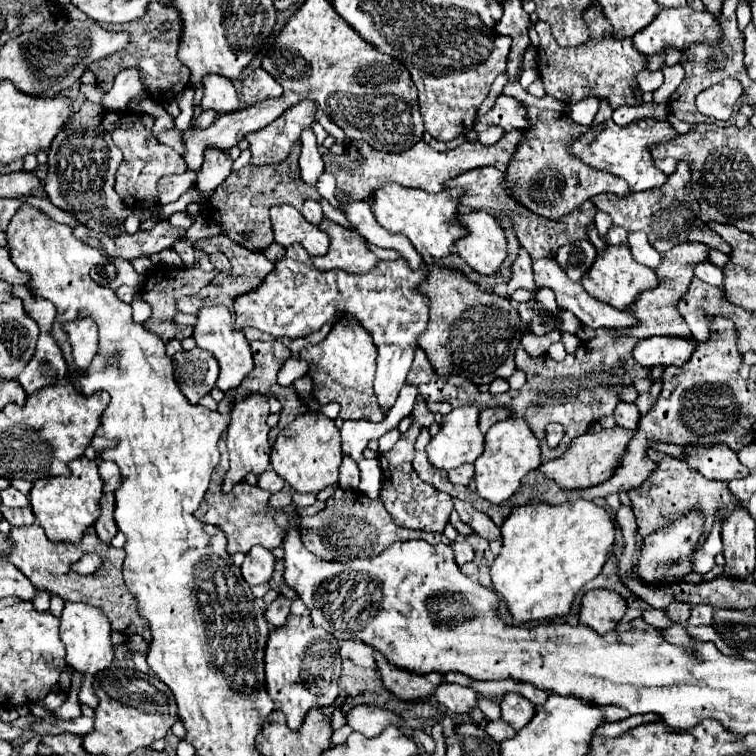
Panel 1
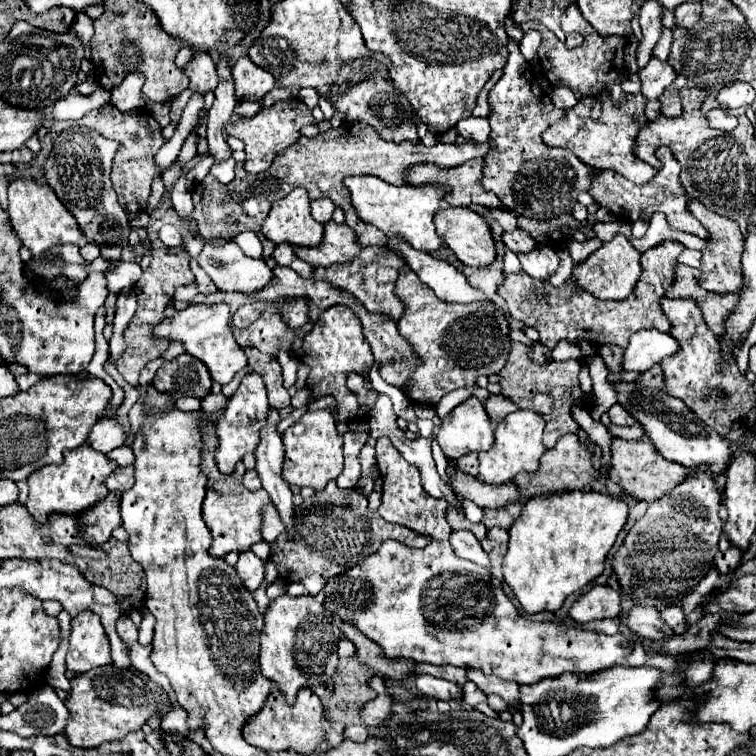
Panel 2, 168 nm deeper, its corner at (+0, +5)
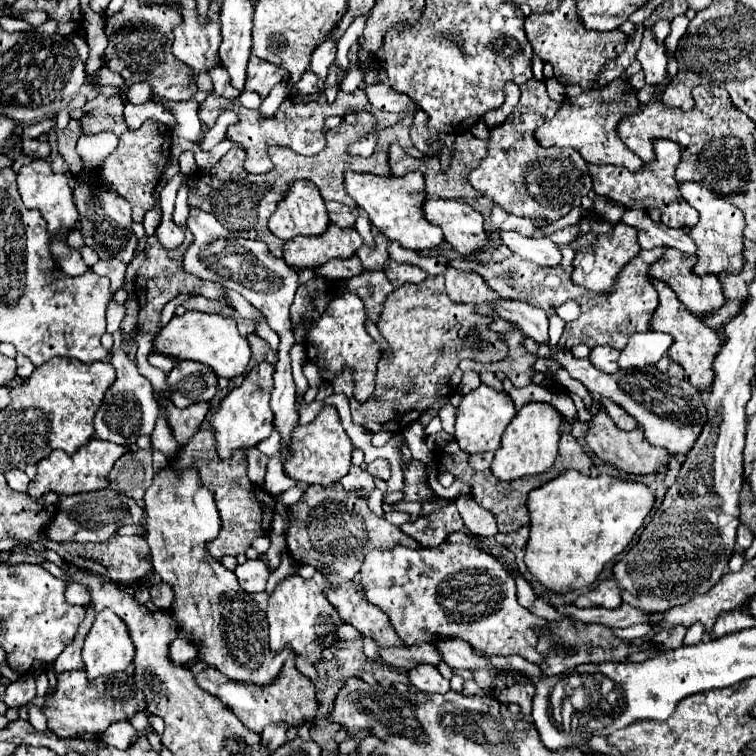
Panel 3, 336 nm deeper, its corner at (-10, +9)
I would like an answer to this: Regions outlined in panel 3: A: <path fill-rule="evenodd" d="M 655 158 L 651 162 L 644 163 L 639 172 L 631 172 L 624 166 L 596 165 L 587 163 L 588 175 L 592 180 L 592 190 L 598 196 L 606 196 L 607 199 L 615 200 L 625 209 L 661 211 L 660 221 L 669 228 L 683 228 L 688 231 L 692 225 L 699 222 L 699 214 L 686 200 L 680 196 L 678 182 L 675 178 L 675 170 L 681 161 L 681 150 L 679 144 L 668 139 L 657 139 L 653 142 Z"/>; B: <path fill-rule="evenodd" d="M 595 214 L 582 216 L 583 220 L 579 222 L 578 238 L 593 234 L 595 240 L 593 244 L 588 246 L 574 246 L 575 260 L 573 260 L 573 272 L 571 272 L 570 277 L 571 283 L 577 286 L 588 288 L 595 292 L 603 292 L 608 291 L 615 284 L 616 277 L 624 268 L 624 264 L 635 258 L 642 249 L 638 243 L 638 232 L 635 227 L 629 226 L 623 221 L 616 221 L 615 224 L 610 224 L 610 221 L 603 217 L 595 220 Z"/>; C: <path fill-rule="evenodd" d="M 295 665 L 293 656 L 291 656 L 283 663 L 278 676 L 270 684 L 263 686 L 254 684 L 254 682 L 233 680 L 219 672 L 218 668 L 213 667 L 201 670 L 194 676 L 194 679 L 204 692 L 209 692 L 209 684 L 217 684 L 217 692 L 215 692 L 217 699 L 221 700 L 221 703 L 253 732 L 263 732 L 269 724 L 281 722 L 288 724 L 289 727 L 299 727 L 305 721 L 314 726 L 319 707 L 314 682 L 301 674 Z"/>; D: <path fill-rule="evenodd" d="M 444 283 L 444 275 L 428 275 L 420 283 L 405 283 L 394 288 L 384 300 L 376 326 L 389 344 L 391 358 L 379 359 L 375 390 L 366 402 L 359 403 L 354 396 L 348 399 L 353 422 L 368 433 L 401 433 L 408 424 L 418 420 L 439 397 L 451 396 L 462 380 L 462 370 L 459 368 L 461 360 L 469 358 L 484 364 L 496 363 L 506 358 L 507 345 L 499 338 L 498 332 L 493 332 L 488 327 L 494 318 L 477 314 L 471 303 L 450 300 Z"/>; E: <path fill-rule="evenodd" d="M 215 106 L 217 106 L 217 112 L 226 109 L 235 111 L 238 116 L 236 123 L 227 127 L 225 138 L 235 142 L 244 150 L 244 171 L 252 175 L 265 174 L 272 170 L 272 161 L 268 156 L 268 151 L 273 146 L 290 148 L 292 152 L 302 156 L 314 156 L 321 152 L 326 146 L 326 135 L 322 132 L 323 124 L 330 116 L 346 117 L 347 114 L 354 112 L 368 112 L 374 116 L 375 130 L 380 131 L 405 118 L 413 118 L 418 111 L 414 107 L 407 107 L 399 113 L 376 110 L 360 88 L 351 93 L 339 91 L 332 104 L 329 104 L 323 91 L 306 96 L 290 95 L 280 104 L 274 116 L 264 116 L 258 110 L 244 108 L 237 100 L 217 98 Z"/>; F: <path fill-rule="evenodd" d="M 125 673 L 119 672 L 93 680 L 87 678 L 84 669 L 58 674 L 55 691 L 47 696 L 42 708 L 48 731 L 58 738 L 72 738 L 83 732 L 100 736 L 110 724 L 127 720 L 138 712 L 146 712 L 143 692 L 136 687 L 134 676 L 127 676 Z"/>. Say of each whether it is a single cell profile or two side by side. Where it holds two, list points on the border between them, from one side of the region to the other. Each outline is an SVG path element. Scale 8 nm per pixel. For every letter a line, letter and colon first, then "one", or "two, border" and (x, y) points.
A: one
B: one
C: one
D: one
E: one
F: one

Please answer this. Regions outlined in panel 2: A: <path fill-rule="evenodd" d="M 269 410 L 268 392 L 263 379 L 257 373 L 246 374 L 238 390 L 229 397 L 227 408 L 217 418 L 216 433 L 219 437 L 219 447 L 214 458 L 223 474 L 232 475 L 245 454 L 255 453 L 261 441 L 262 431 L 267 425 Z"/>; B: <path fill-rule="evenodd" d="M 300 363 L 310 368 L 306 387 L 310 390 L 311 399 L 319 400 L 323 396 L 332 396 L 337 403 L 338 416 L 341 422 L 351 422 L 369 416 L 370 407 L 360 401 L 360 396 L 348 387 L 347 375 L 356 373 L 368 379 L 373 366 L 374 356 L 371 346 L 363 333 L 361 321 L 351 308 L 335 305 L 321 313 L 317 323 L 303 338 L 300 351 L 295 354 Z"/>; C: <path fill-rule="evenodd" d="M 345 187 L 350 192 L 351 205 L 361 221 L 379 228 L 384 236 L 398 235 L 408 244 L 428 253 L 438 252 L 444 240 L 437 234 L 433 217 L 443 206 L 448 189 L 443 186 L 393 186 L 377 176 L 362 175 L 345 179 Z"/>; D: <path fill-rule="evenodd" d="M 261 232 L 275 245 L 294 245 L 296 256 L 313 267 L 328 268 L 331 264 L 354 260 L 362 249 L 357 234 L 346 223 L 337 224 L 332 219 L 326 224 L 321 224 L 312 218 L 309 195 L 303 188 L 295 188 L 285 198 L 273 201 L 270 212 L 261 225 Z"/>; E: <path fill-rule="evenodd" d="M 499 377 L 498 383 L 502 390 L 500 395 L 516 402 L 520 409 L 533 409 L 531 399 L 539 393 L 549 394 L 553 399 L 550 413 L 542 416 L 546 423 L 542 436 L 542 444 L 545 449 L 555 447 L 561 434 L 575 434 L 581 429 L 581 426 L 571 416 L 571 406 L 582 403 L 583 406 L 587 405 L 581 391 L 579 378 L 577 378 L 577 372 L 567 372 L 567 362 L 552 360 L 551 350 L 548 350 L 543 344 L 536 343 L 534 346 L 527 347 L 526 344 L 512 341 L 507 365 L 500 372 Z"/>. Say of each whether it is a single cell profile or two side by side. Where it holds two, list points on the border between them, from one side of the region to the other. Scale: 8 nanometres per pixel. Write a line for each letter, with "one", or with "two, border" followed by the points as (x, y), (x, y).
A: one
B: one
C: one
D: two, border (324, 224), (322, 238), (319, 243), (312, 246), (297, 245), (294, 247)
E: two, border (530, 347), (528, 354), (539, 363), (547, 363), (552, 360)

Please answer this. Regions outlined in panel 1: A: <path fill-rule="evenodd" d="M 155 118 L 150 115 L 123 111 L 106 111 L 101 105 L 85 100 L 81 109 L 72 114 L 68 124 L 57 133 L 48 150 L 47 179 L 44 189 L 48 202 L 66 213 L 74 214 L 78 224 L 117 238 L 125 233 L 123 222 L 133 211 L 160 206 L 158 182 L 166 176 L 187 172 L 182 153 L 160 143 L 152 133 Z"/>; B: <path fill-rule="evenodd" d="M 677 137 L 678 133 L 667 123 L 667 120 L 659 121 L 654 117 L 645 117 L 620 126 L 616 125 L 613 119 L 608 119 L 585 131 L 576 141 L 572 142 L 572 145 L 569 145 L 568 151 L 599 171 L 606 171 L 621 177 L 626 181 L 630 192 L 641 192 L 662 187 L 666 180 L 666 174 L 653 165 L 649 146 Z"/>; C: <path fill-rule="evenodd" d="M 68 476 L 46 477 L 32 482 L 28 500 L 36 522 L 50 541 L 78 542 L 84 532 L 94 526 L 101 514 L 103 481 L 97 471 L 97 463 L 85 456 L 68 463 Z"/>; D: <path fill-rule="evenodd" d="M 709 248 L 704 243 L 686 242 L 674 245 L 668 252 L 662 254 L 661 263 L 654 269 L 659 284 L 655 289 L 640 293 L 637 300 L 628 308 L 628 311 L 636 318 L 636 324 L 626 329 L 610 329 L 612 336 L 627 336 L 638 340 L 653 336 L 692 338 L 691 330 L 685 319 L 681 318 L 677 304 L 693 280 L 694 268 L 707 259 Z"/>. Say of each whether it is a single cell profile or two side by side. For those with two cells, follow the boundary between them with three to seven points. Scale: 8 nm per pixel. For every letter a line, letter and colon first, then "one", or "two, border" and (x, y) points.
A: two, border (106, 111), (100, 123), (122, 153), (122, 161), (115, 172), (113, 188), (132, 211)
B: one
C: one
D: one

